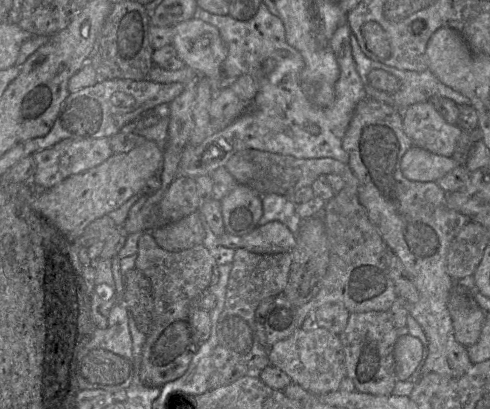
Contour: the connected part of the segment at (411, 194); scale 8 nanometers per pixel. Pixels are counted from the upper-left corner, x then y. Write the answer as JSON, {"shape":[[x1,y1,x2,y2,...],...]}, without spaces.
{"shape":[[365,97,354,109,342,146,358,179,360,203,418,290,419,299,409,304,409,314,421,326,428,342,428,356,420,378,430,373,449,377,464,375,473,363,467,347,454,336,447,307,454,280,447,272,446,256,450,243,469,217,447,206,447,193,436,182,411,181,402,174,402,157,412,146,403,130,403,111]]}

